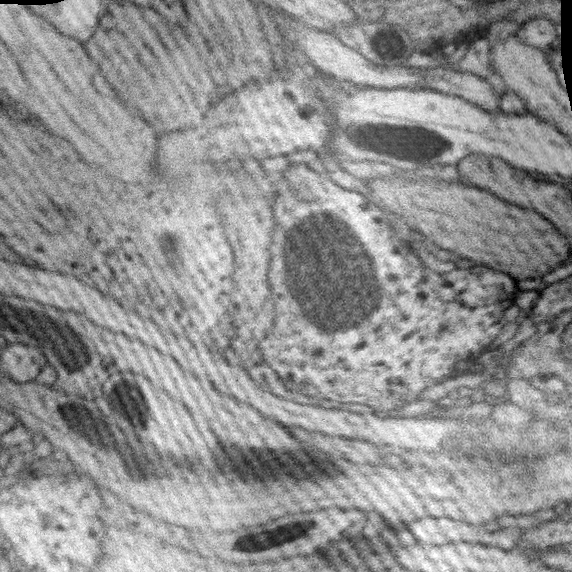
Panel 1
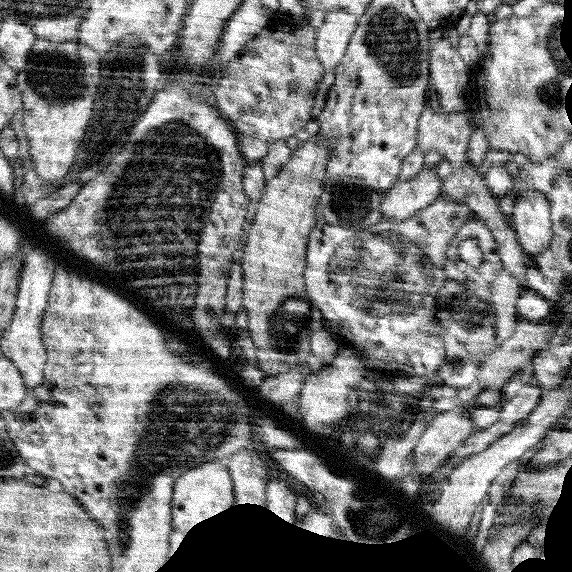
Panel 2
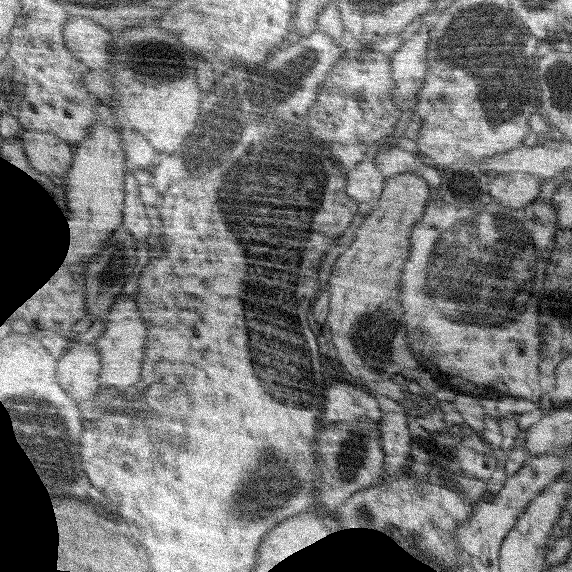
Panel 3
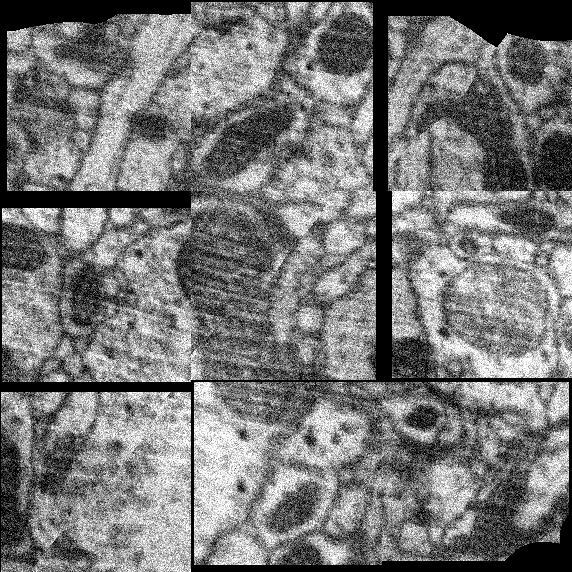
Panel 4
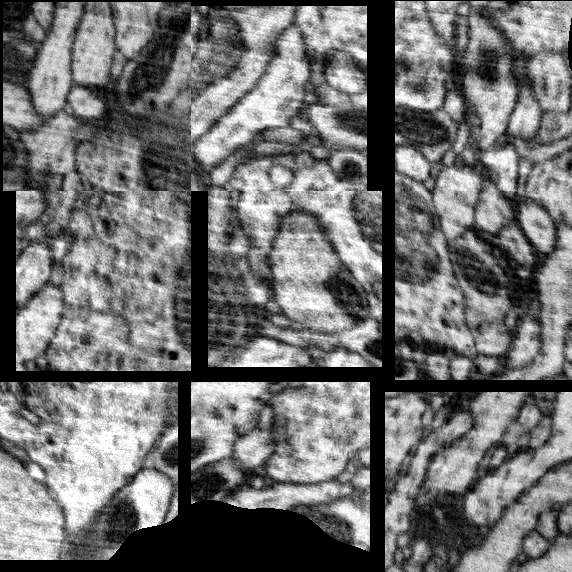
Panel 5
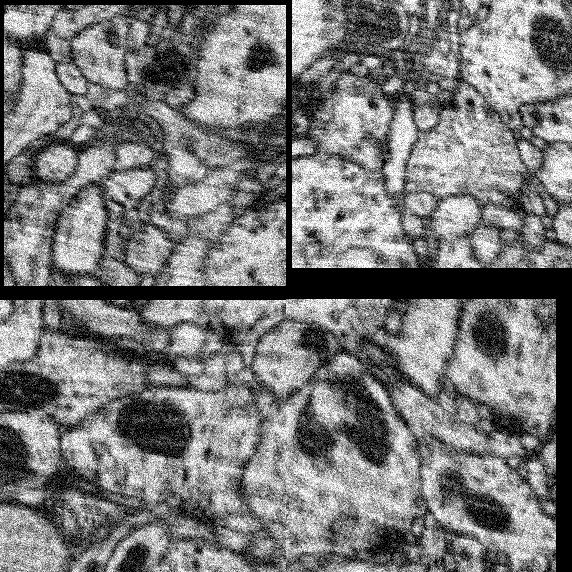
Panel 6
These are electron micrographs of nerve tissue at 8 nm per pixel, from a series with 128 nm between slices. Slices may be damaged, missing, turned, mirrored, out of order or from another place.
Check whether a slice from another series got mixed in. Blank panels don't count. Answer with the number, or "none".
1

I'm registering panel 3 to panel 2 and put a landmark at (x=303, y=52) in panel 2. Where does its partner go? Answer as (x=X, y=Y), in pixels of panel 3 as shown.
(x=384, y=66)

